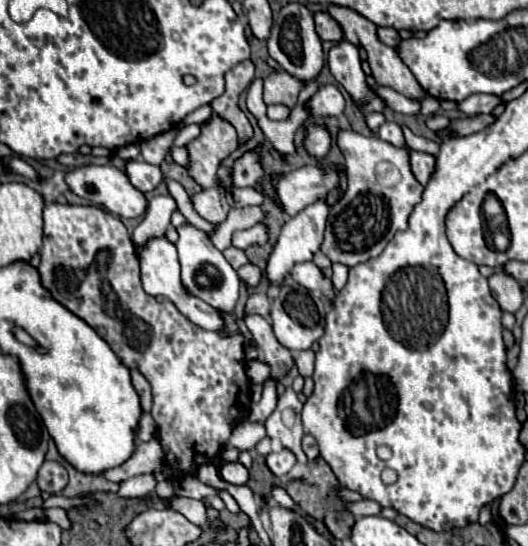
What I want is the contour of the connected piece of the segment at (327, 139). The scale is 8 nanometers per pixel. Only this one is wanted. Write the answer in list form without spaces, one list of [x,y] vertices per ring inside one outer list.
[[[309,126],[307,138],[305,138],[305,148],[311,156],[323,158],[331,148],[331,134],[323,126]]]

